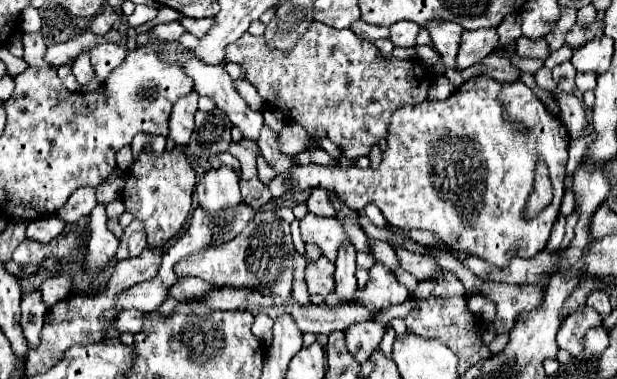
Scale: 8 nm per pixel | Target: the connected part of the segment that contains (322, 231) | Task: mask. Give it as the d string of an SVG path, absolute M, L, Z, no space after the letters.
M305 214L301 218L301 236L305 244L309 242L317 244L323 250L323 256L329 258L331 262L335 262L339 246L349 240L343 228L343 220L339 220L337 216L319 218L313 214Z

